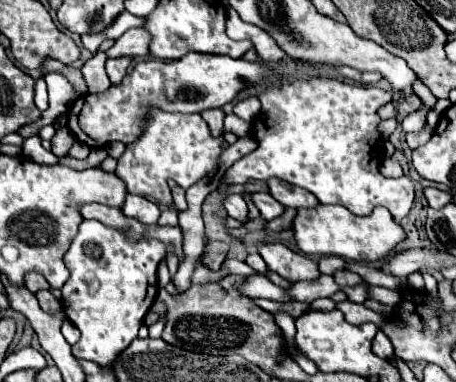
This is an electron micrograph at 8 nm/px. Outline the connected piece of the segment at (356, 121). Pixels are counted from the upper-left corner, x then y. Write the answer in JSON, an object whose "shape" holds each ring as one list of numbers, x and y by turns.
{"shape":[[314,77,314,79,294,81,282,87,268,89,266,93,260,95,260,101,262,101,262,113,260,119,256,119,256,123,252,125,254,127,252,133,254,139,258,141,258,147,246,157,238,159,226,171,224,177,228,183,246,183,248,179,266,181,278,177,282,181,308,189,320,199,320,203,344,205,354,215,370,215,372,209,378,205,386,207,396,221,408,215,414,199,412,179,410,177,388,179,378,171,384,159,384,141,376,131,376,125,380,123,376,111,384,103,392,101,390,91,382,91,378,87,364,87,358,83,344,83,328,77]]}

